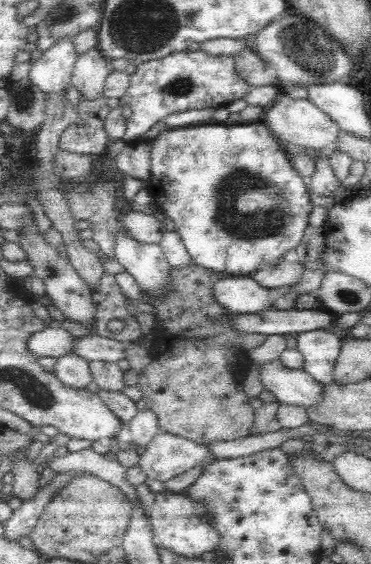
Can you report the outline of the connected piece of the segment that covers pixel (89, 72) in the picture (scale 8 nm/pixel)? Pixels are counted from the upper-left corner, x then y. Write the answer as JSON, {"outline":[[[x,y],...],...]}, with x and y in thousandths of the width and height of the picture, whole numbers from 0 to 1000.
{"outline":[[[264,82],[210,99],[191,129],[191,149],[221,172],[251,177],[278,170],[278,154],[294,129],[286,112]]]}

